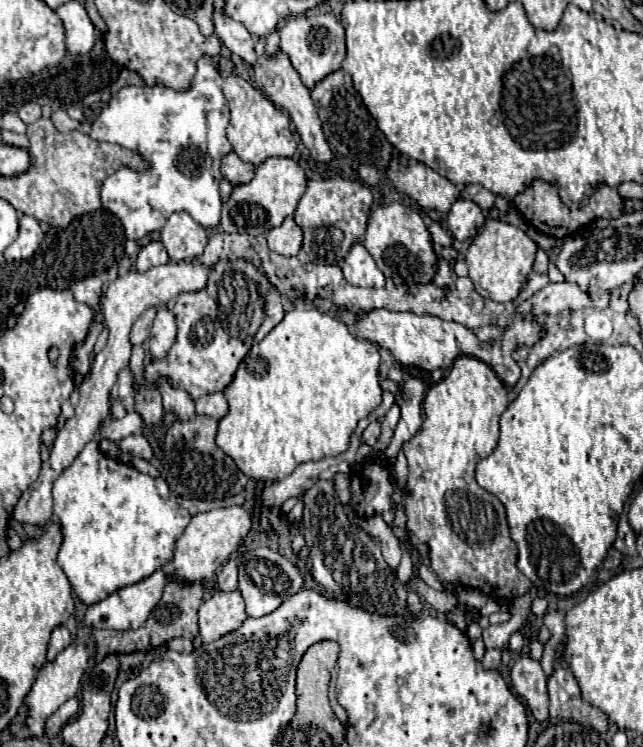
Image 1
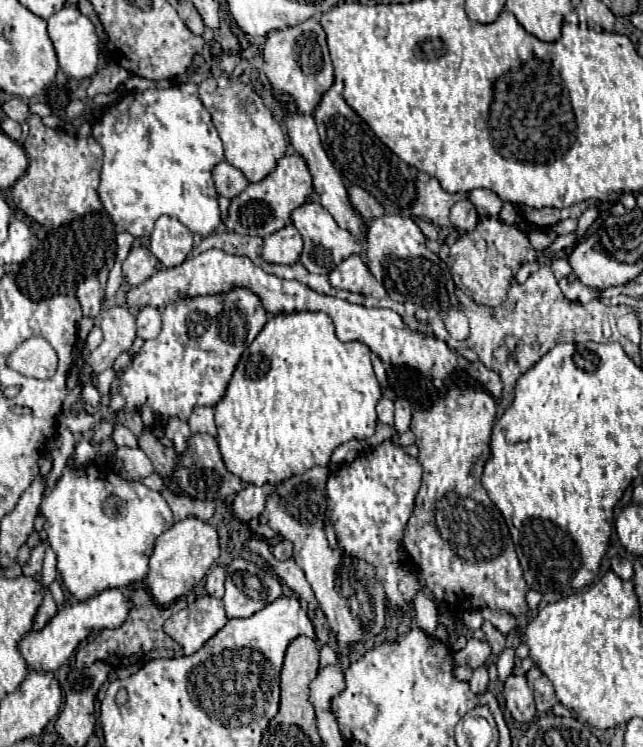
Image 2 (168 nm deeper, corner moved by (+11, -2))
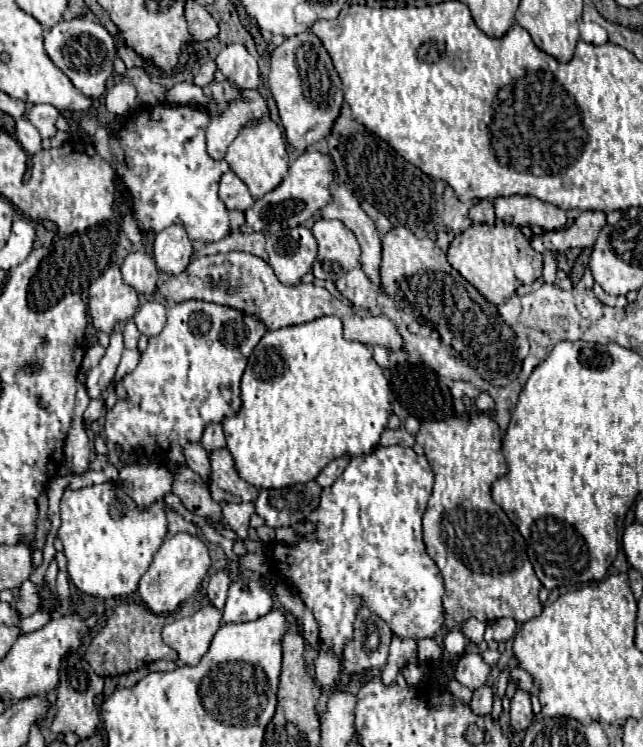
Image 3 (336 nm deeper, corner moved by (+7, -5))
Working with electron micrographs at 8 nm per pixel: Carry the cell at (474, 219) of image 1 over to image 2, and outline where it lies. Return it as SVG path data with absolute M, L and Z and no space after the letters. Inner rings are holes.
M470 199L458 201L450 211L450 221L452 227L456 227L458 231L472 231L478 223L478 213L472 207L472 201Z

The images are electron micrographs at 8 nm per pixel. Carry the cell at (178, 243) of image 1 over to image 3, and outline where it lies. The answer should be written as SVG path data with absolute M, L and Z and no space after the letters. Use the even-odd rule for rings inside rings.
M172 224L156 234L154 260L156 266L166 274L182 274L192 258L192 240L186 230Z

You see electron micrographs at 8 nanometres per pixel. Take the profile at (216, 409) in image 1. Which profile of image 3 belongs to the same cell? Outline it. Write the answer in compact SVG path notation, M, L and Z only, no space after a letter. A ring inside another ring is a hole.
M212 422L204 428L204 436L202 436L202 442L204 450L212 452L216 448L224 448L226 446L226 440L224 440L224 432L222 432L222 424L220 422Z

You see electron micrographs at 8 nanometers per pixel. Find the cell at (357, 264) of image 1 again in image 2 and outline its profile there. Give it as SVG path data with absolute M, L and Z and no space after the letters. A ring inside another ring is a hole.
M354 255L354 257L348 257L346 261L342 261L340 265L336 265L336 269L330 273L330 283L336 289L370 295L374 279L372 279L372 273L368 271L368 267L362 263L362 259Z

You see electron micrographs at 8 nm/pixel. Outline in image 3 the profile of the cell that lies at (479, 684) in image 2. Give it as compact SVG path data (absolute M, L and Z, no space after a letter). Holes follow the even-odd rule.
M488 684L480 686L478 690L474 690L472 700L470 700L470 708L480 716L492 712L492 688Z

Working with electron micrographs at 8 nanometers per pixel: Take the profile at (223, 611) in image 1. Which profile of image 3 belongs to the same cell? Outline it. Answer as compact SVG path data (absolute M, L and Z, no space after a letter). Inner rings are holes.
M212 604L202 606L190 618L180 618L164 626L162 638L168 646L172 646L182 664L196 666L200 658L206 654L210 640L222 624L222 612Z

